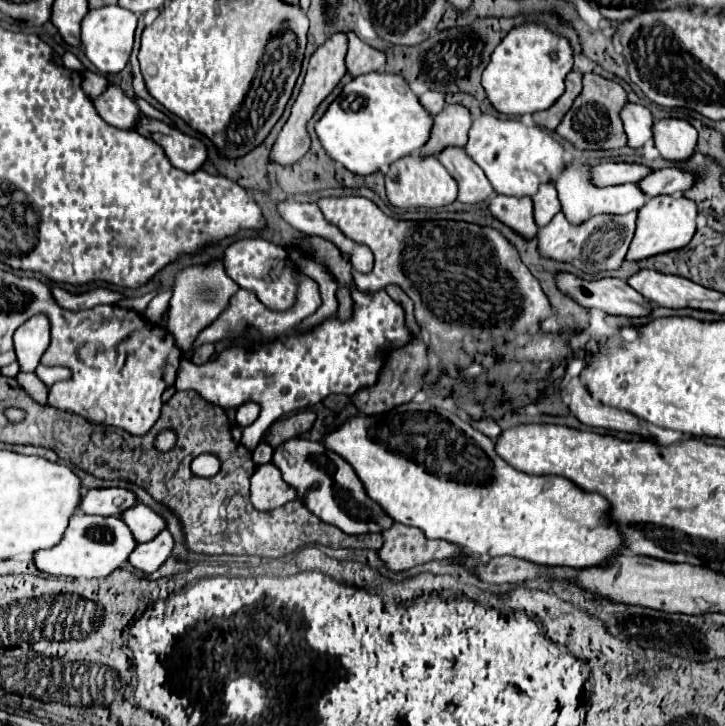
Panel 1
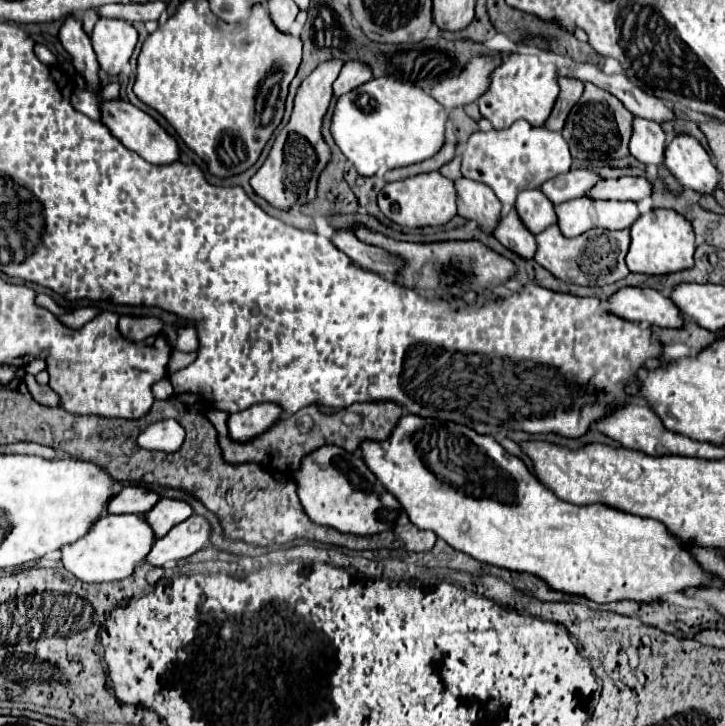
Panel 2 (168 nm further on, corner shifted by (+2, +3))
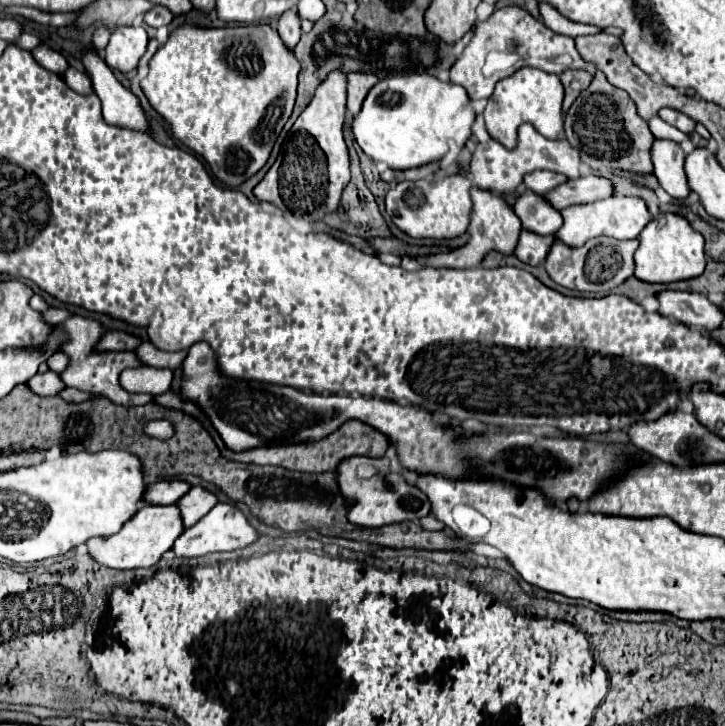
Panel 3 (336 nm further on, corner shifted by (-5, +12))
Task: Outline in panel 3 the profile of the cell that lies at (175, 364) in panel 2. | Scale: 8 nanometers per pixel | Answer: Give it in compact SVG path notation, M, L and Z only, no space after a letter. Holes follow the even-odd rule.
M142 342L136 350L136 356L142 364L148 364L148 366L156 366L156 368L178 368L186 356L186 352L162 352L158 348L154 348L150 342Z

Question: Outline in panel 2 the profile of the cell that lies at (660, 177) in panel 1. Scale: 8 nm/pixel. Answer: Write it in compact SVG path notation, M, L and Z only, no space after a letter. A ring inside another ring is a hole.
M617 177L605 179L591 193L589 197L597 199L617 199L617 201L641 201L653 193L653 183L647 177Z

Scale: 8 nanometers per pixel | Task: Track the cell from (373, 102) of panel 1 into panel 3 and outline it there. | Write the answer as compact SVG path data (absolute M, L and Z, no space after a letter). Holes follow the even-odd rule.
M406 74L380 80L370 90L352 130L366 156L394 170L408 170L442 160L452 146L464 148L472 138L474 120L476 112L462 86L440 82L430 74Z

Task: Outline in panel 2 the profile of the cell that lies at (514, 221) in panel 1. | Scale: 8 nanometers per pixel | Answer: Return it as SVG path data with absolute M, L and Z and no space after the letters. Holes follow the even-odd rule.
M511 207L501 215L493 235L501 241L503 247L515 251L525 259L531 259L535 255L535 249L537 249L535 237L525 229L525 223L519 219L515 207Z

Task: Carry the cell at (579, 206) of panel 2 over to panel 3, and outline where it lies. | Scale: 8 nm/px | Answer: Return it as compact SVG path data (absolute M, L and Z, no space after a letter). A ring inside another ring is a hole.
M612 196L612 198L606 198L606 200L592 202L592 204L570 206L570 208L562 210L562 218L564 218L564 224L556 232L556 238L570 248L578 248L578 246L582 246L588 240L598 238L598 236L610 236L610 238L616 238L616 240L638 238L642 228L652 220L644 200L634 198L634 196Z

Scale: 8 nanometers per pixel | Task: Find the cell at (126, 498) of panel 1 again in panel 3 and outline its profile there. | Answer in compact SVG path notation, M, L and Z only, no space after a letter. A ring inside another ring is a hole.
M160 480L160 482L148 486L146 502L152 502L152 504L176 504L188 490L190 490L188 482Z

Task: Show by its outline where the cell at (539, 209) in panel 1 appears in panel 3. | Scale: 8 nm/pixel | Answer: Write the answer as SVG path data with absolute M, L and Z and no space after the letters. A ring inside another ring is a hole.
M530 190L522 192L522 200L514 204L514 212L522 222L522 228L540 236L556 234L562 226L562 216L558 210L550 208L540 194L532 194Z

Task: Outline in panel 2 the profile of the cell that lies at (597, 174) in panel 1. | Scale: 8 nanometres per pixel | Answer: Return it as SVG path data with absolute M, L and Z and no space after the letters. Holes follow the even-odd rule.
M573 169L569 173L563 173L559 177L553 177L551 181L545 181L541 185L541 191L553 201L563 203L573 197L585 195L589 189L593 189L603 177L591 169Z

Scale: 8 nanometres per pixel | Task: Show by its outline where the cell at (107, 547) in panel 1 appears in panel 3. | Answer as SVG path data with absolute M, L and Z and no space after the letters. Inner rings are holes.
M146 504L136 512L134 520L128 520L120 532L108 536L108 538L94 538L88 540L90 554L96 562L108 566L108 568L150 568L154 566L164 552L168 552L174 546L174 540L184 532L184 522L180 516L180 508L176 504L167 506Z

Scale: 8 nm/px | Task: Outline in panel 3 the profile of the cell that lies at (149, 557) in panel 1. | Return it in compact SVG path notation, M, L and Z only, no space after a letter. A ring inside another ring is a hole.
M216 504L198 524L186 528L186 532L174 542L174 554L184 558L196 558L210 552L232 552L254 544L260 538L258 530L246 520L244 512L232 504Z

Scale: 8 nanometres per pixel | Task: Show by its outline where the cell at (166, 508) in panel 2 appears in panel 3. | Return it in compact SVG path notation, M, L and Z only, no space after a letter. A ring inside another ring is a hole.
M192 486L190 492L178 502L180 510L182 510L182 518L184 518L184 524L186 528L188 526L194 526L200 518L204 518L214 506L218 504L218 498L208 492L206 488L202 486Z

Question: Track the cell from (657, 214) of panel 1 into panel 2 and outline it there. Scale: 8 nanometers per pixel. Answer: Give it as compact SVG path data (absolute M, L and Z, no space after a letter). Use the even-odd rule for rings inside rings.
M651 209L643 213L631 225L631 247L625 257L629 271L647 273L647 275L663 275L673 273L677 269L685 269L685 265L693 265L695 253L695 235L693 225L687 217L673 209Z

